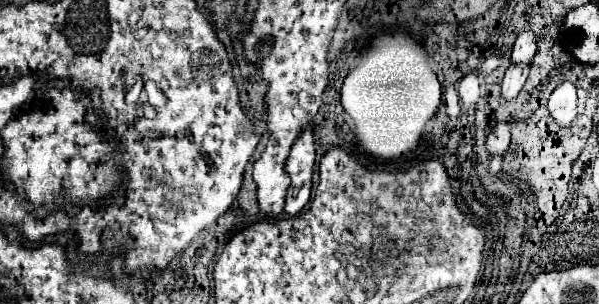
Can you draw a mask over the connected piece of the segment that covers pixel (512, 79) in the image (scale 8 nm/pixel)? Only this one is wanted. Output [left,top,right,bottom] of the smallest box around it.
[503,62,531,100]

